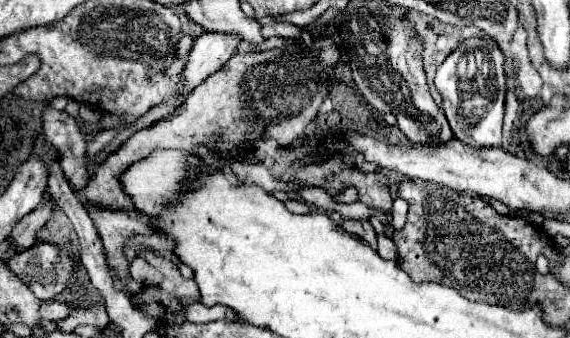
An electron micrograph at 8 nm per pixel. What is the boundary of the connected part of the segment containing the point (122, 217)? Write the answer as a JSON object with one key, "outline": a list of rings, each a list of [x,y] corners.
{"outline":[[[82,199],[82,203],[88,215],[92,217],[94,227],[98,229],[98,235],[104,243],[108,267],[114,269],[116,277],[124,283],[122,291],[128,297],[132,297],[134,293],[126,287],[130,273],[128,273],[128,259],[124,255],[124,243],[134,235],[152,235],[156,233],[156,230],[150,227],[146,217],[142,215],[130,215],[124,209],[104,209],[86,199]]]}

